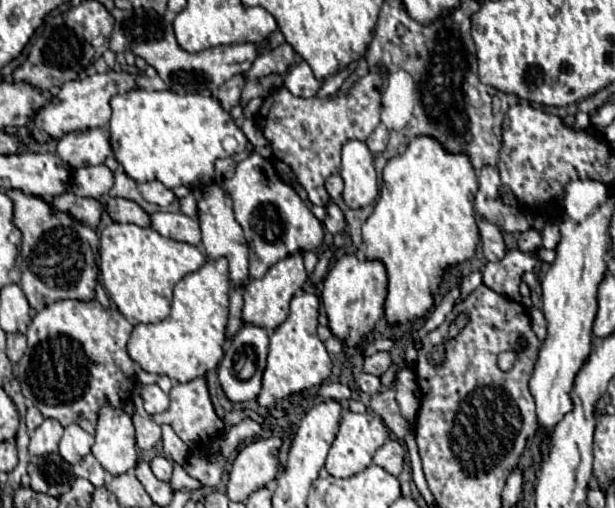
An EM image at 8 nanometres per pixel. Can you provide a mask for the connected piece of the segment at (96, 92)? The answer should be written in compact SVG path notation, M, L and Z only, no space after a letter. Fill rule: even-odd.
M107 71L107 73L97 73L93 77L87 77L83 81L65 83L59 89L59 93L51 99L51 103L47 103L37 113L33 137L37 141L49 141L49 139L61 139L65 133L71 133L71 131L83 131L83 129L93 129L93 127L107 131L109 121L111 121L111 107L109 107L111 97L139 89L137 79L139 79L137 73Z

